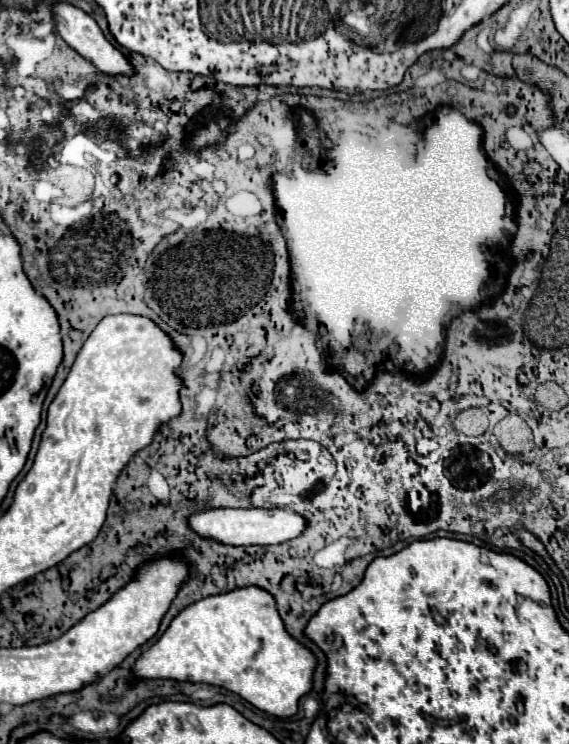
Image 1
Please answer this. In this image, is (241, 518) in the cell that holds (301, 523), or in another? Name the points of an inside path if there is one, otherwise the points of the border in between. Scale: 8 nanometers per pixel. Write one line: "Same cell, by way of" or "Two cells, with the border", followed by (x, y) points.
Same cell, by way of (271, 523)

